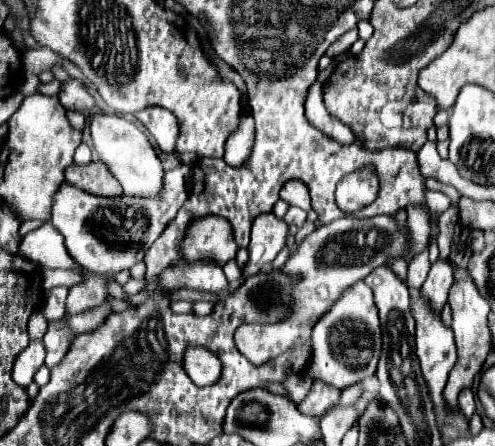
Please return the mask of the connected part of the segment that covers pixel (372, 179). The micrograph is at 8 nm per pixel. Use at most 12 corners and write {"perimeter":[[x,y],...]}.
{"perimeter":[[363,165],[339,181],[337,205],[355,213],[379,193],[377,171]]}

